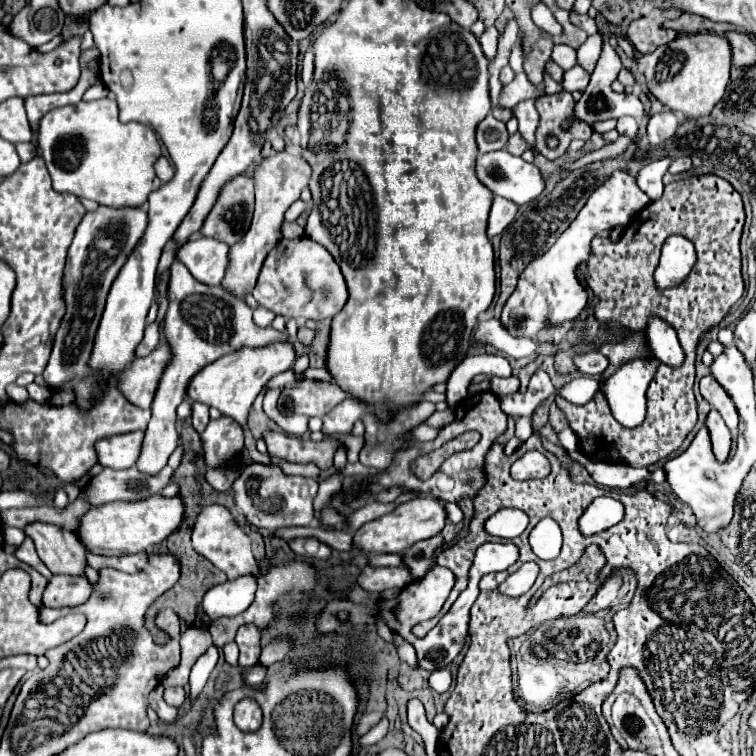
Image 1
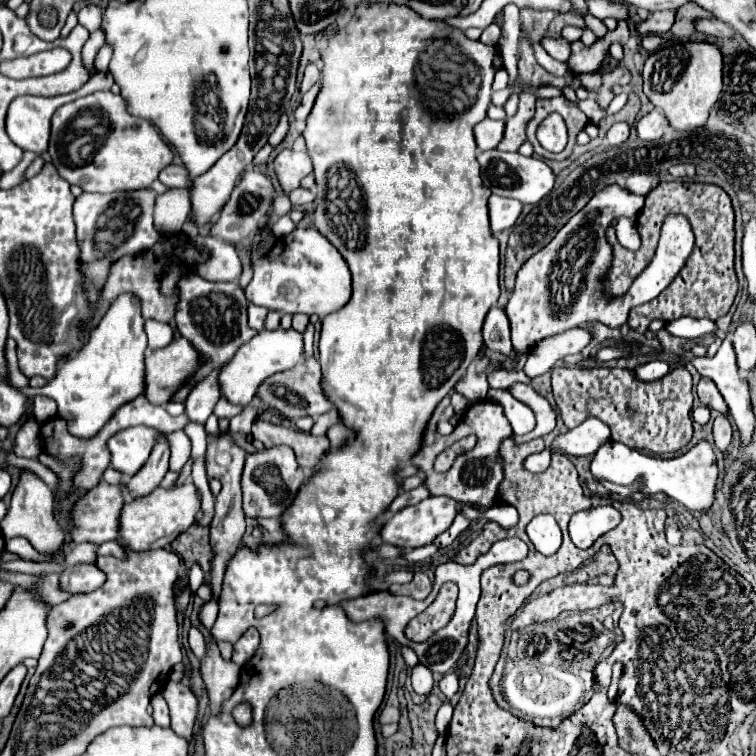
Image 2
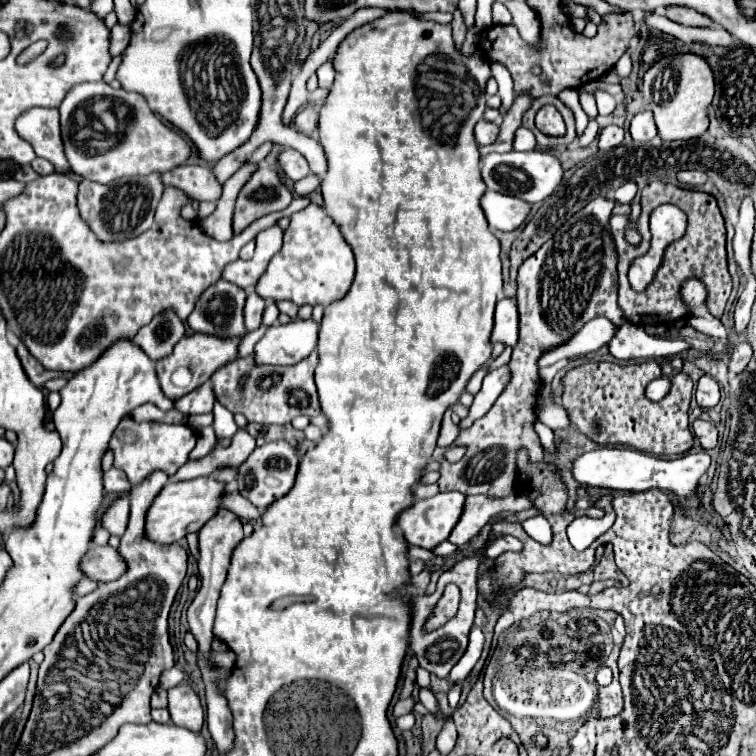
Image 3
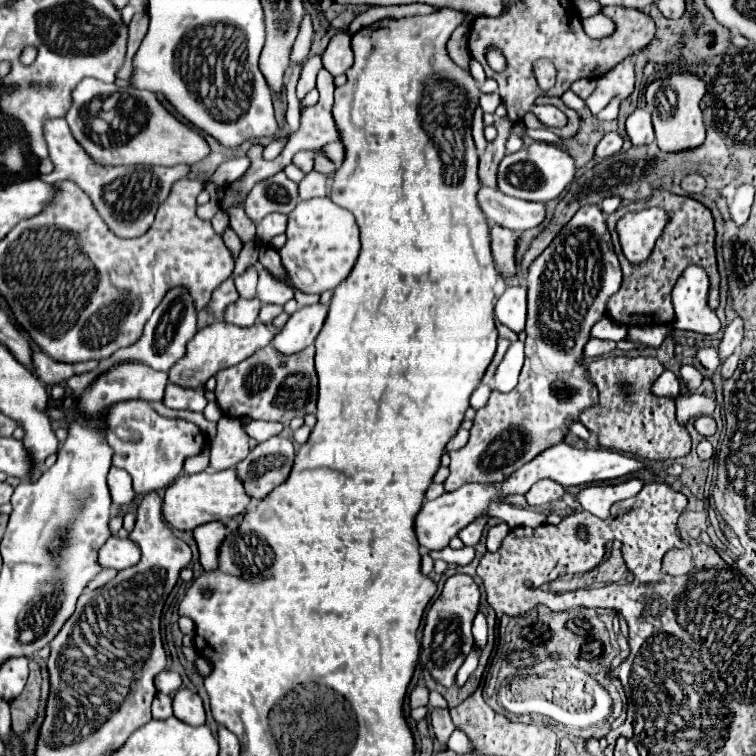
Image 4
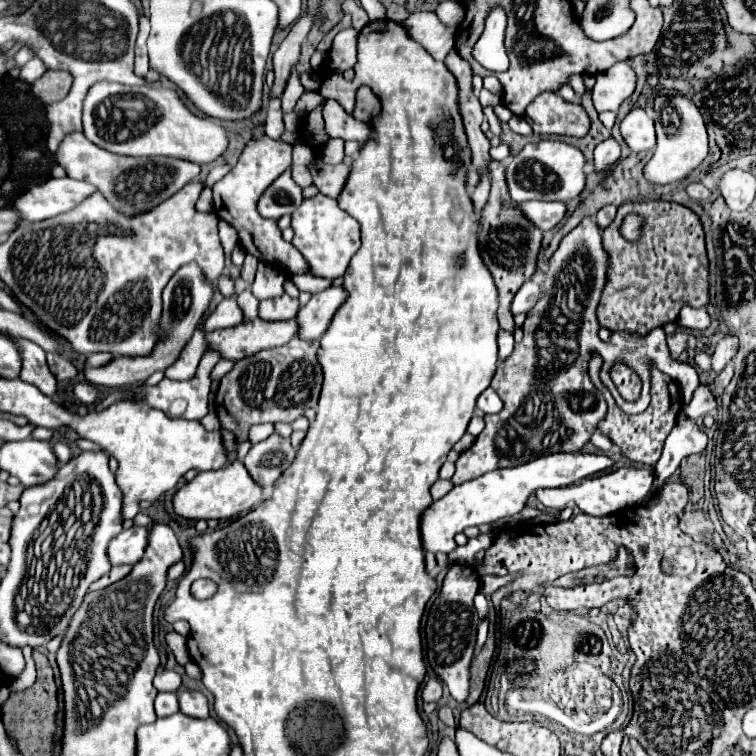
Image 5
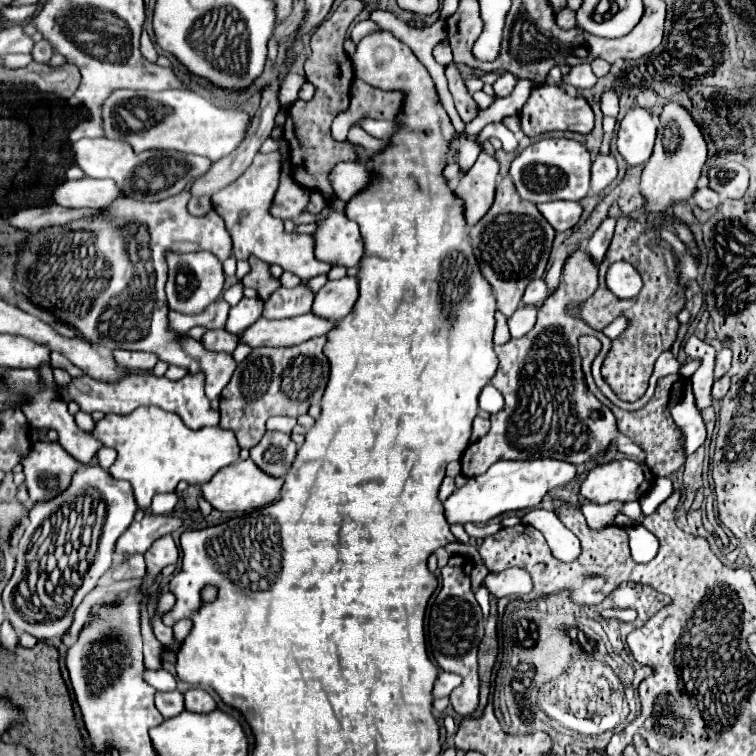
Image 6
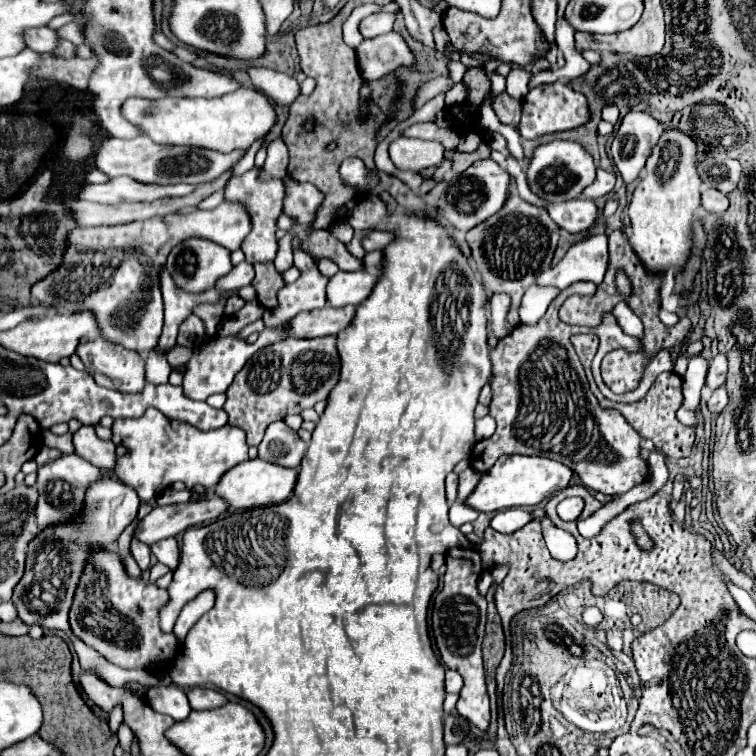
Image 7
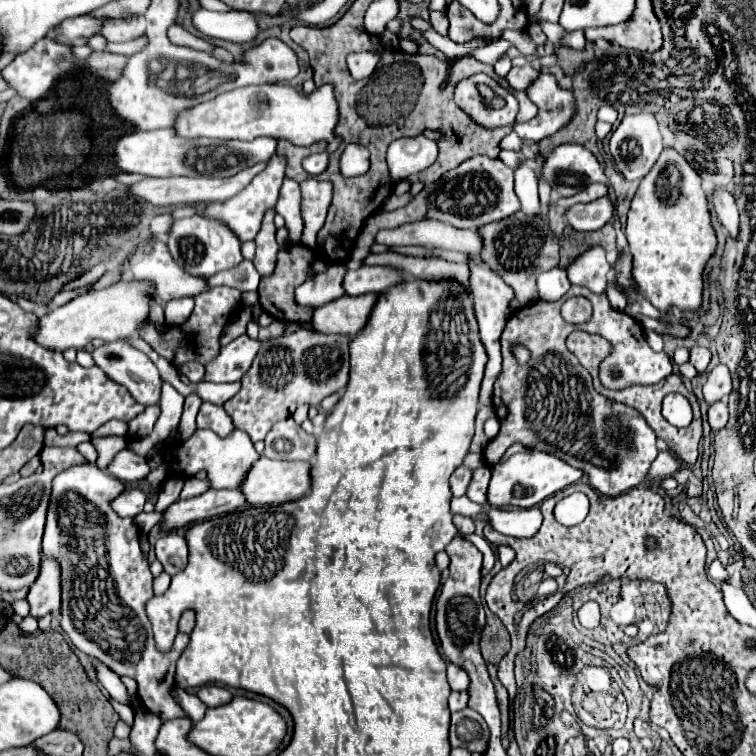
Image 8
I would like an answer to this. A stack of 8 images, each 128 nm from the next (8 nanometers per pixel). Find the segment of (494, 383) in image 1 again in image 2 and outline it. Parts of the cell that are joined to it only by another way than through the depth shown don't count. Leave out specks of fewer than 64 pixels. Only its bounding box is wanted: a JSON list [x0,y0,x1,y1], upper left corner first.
[508,382,556,444]

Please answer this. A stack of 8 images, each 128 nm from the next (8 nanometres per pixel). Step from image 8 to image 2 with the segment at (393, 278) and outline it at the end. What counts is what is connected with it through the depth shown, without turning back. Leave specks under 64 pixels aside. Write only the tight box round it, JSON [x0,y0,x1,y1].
[218,330,304,406]

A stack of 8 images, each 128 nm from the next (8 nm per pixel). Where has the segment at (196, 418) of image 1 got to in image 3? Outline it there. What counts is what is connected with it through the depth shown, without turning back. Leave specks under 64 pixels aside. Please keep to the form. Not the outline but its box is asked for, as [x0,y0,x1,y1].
[176,326,264,414]

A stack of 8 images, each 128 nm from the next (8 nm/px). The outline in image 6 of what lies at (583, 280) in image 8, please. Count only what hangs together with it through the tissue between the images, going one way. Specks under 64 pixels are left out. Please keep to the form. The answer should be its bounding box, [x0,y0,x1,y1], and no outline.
[522,216,616,304]

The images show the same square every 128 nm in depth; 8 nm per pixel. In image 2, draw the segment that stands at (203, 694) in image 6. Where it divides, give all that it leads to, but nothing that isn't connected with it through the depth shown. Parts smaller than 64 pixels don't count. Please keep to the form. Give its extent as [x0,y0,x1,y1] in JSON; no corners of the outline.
[162,682,196,741]

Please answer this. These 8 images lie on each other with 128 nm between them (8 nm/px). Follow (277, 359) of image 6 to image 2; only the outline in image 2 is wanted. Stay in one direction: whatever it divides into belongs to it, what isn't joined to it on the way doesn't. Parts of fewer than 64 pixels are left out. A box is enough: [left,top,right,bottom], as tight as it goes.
[214,358,332,420]

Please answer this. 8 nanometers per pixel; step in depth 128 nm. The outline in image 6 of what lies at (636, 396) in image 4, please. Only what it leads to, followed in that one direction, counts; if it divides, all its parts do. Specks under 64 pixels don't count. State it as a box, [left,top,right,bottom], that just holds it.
[580,336,686,474]

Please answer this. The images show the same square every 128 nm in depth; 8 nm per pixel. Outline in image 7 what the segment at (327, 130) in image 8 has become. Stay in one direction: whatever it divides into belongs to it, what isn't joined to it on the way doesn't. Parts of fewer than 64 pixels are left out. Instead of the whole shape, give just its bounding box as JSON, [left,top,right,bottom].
[122,88,276,152]

